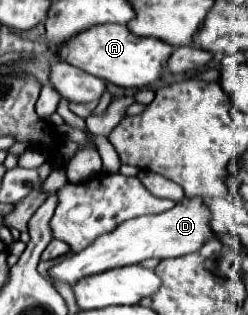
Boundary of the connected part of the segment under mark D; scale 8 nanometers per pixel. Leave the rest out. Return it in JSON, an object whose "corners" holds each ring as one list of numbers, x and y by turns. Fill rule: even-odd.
{"corners":[[185,198,165,214,151,214,151,216,141,216,141,218,123,222,117,230,99,236,85,250,67,254,59,264,55,264,49,270,49,276,55,282,65,282,73,286,81,278,87,278,105,270,113,270,119,266,139,264,147,258,165,260,165,258,177,258,177,256,197,252,213,236,209,228,209,220,211,220,211,214,209,210,205,210,205,206,201,206,201,202,191,202,189,198]]}

